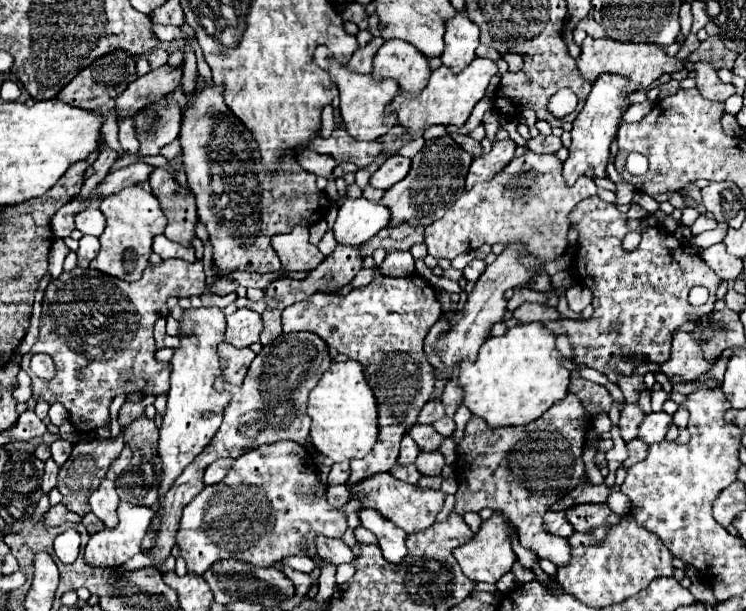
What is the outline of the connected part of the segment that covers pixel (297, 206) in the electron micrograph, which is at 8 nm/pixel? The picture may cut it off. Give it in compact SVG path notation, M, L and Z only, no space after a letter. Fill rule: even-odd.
M206 85L202 91L194 93L194 107L186 107L186 115L180 131L182 143L182 161L188 175L188 187L196 195L198 219L206 225L210 233L210 243L214 249L214 269L218 275L228 275L236 269L272 273L282 265L278 255L270 249L270 239L280 233L290 233L296 225L314 225L326 215L326 193L316 187L316 175L304 171L294 157L282 159L284 173L266 173L262 169L258 145L248 133L248 129L234 117L226 107L222 97L222 85Z

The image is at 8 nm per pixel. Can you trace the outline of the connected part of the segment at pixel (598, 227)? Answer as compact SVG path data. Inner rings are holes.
M596 195L580 201L570 215L570 221L578 227L578 253L574 259L576 277L594 293L594 315L590 321L546 323L546 329L568 337L574 349L574 363L596 369L616 385L618 373L632 375L636 363L646 357L652 363L668 361L672 331L688 321L694 321L694 317L702 317L712 311L720 283L718 275L710 271L698 255L684 253L684 245L660 227L644 229L640 247L632 253L624 251L624 235L628 231L642 229L642 225L636 219L622 217L616 205L606 203ZM694 285L702 285L710 291L710 299L702 307L692 307L688 303L688 293ZM622 353L632 353L636 359L626 363Z

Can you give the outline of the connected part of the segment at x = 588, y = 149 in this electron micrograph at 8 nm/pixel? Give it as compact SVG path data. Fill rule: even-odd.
M602 75L592 85L592 91L586 99L586 105L574 121L570 157L564 163L566 185L572 187L576 183L576 179L582 177L582 175L592 177L592 179L606 177L606 163L608 163L608 157L610 157L610 143L616 137L618 123L620 123L620 117L624 113L622 111L622 103L626 101L626 95L622 93L624 87L626 87L626 79L622 79L618 75Z

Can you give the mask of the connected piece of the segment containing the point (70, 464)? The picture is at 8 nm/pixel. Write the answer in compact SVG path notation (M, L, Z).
M122 435L118 439L106 439L106 441L80 441L74 445L72 455L68 457L68 461L60 467L58 473L58 491L62 493L62 505L78 515L86 515L90 513L90 505L88 505L88 497L92 493L92 477L102 477L108 467L120 457L124 449L124 441Z

